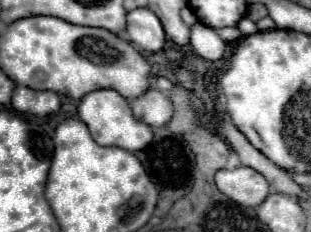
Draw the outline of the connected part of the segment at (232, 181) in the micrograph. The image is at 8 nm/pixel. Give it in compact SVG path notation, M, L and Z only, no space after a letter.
M239 166L215 174L217 188L241 206L259 206L269 194L269 182L253 168Z

